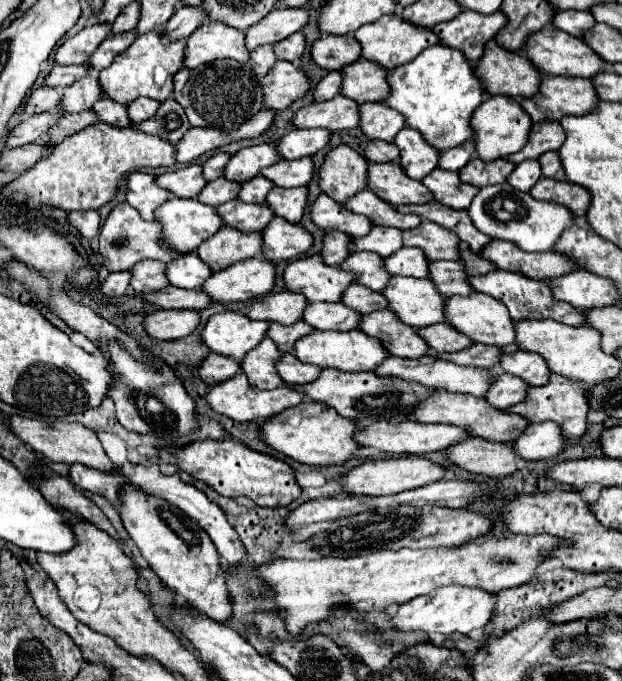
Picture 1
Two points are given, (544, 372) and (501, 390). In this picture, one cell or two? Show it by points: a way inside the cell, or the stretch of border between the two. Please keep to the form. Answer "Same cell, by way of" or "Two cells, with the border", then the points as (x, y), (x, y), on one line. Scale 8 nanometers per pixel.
Two cells, with the border (500, 371), (516, 375), (516, 377), (521, 377), (522, 379), (524, 379), (526, 383), (529, 383), (531, 387)

